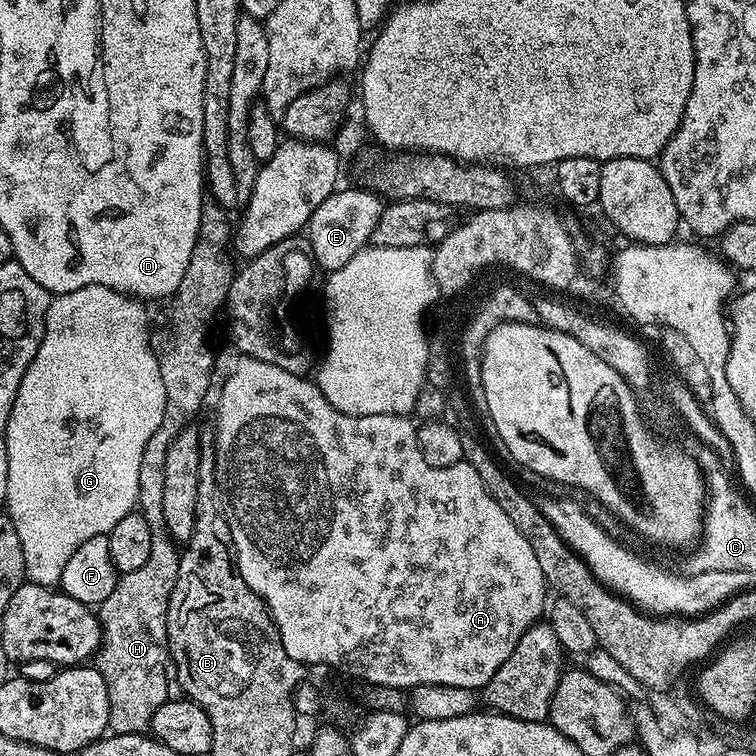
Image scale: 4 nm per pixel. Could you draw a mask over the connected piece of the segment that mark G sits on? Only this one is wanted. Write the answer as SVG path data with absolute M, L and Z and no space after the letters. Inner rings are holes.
M91 284L91 285L90 285L90 286L86 286L86 287L85 287L85 288L84 288L84 291L83 291L83 292L70 292L70 293L69 293L69 292L62 292L62 293L59 293L59 294L56 294L56 295L53 295L53 296L52 296L52 297L51 297L51 299L49 299L49 302L48 302L48 313L47 313L47 314L46 314L46 318L45 318L45 319L44 319L44 339L45 339L45 341L48 341L48 343L43 343L43 344L40 344L40 345L39 345L39 346L38 346L38 350L37 350L37 351L36 351L36 358L35 358L35 361L34 361L34 362L33 362L33 364L31 364L31 365L30 365L30 366L29 366L29 367L28 367L28 369L27 369L27 370L26 370L26 374L25 374L25 375L24 375L24 380L23 380L23 381L22 381L22 383L20 383L20 389L19 389L19 390L18 390L18 394L17 394L17 395L16 395L16 401L15 401L15 402L13 402L13 403L12 403L12 413L11 413L11 414L10 414L10 418L9 418L9 419L8 419L8 425L7 425L7 426L6 426L6 454L7 454L7 455L8 455L8 485L7 485L7 486L6 486L6 504L7 504L7 507L8 507L8 506L10 506L10 507L12 507L12 509L10 509L10 515L11 515L11 518L12 518L12 525L13 525L13 526L14 526L14 530L18 530L18 531L19 531L19 532L20 532L20 533L22 533L22 534L24 534L24 535L21 535L21 537L20 537L20 545L21 545L21 546L22 546L22 554L23 554L23 555L24 555L24 571L25 571L25 573L26 573L26 576L27 576L27 579L28 579L28 580L29 580L29 581L31 581L31 583L33 583L33 584L41 584L41 585L42 585L42 586L46 586L46 587L47 587L47 588L50 588L50 587L53 587L53 586L56 586L56 585L59 585L59 583L60 583L60 579L61 579L61 578L62 578L62 570L63 570L63 569L64 569L64 567L65 567L65 566L66 566L66 562L67 562L67 561L68 561L68 553L69 553L69 551L70 551L70 546L71 546L71 547L72 547L72 548L77 548L77 547L78 547L78 546L82 546L82 542L83 542L83 541L84 541L84 540L88 540L88 539L90 539L90 538L94 538L94 537L95 537L95 536L100 536L100 535L103 535L103 534L104 534L104 533L107 533L107 532L108 532L108 531L109 531L109 529L111 529L111 528L113 528L113 527L114 527L114 526L118 526L118 522L122 522L122 518L126 518L126 514L130 514L130 513L131 513L131 512L132 512L132 511L133 511L133 510L134 510L134 509L135 509L135 508L136 508L136 507L137 507L137 504L138 504L138 501L139 501L139 498L140 498L140 487L139 487L139 486L138 486L138 466L139 466L139 465L140 465L140 463L141 463L141 462L142 462L142 450L146 450L146 442L150 442L150 438L151 438L151 437L152 437L152 435L153 435L153 434L154 434L154 432L155 432L155 431L156 431L156 430L158 430L158 426L159 426L159 425L160 425L160 423L161 423L161 422L162 422L162 418L163 418L163 417L164 417L164 411L165 411L165 410L166 410L166 386L162 386L162 374L161 374L161 373L160 373L160 357L159 357L159 355L158 355L158 352L157 352L157 349L155 349L155 350L154 350L154 349L152 349L152 340L151 340L151 338L150 338L150 337L148 337L148 316L147 316L147 314L146 314L146 313L144 313L144 308L145 308L145 305L144 305L144 304L143 304L143 303L141 303L141 301L139 301L139 300L137 300L137 299L135 299L135 298L133 298L133 297L130 297L130 296L126 296L126 295L124 295L124 293L123 293L123 292L116 292L116 291L115 291L115 290L113 290L113 288L107 288L107 287L106 287L106 286L98 286L98 285L97 285L97 284ZM63 324L64 324L64 333L62 333L62 334L61 334L61 336L60 336L60 332L59 332L59 330L58 330L58 329L56 329L56 328L60 328L60 327L62 327L62 326L63 326ZM59 336L60 336L60 340L61 340L61 342L62 342L62 343L64 343L64 344L51 344L51 340L56 340L56 339L58 339L58 338L59 338ZM28 532L54 532L54 536L55 536L55 538L56 538L56 539L58 539L58 540L47 540L47 538L46 538L46 537L44 537L44 536L28 536Z

